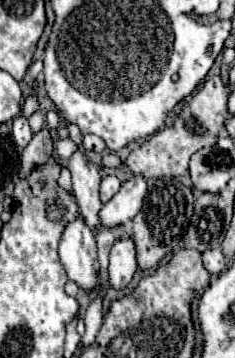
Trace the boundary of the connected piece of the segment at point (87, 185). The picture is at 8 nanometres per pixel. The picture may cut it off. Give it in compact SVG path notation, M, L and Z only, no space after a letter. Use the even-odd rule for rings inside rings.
M68 124L68 136L78 146L78 150L68 158L68 170L72 172L72 184L74 184L74 196L80 206L80 214L84 214L84 220L88 226L96 228L100 226L98 212L100 212L100 198L98 198L98 184L102 180L100 168L92 164L82 148L82 132L76 124Z

